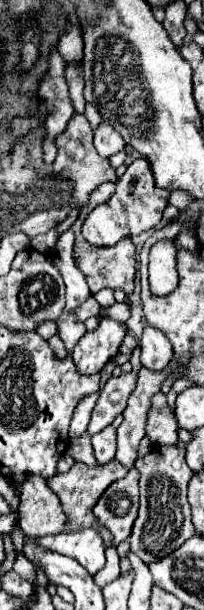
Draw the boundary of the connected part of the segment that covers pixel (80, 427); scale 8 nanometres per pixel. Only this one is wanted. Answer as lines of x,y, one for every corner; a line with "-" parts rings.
99,392
93,393
89,395
89,397
85,397
83,401
79,402
75,409
75,415
73,415
71,420
69,437
77,439
77,437
81,437
81,435
85,433
85,429
87,429
87,425
89,425
91,413
96,405
98,397

